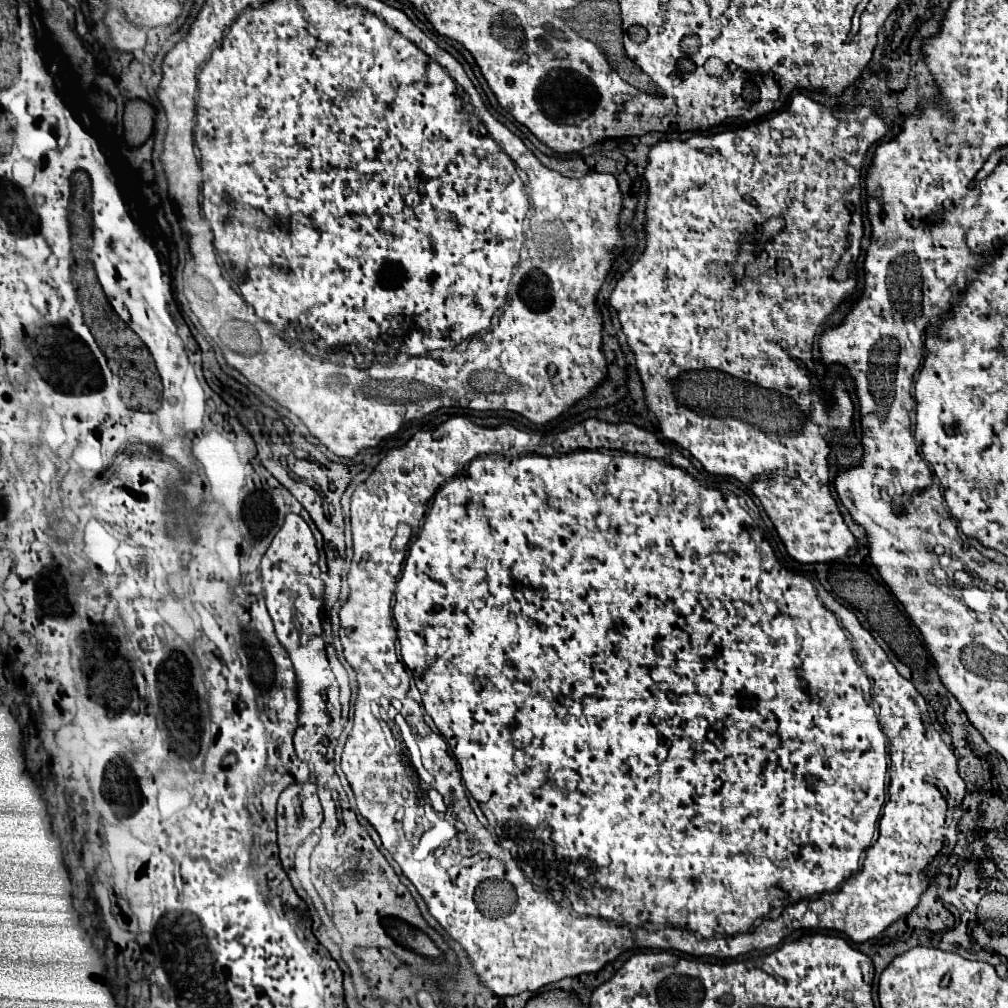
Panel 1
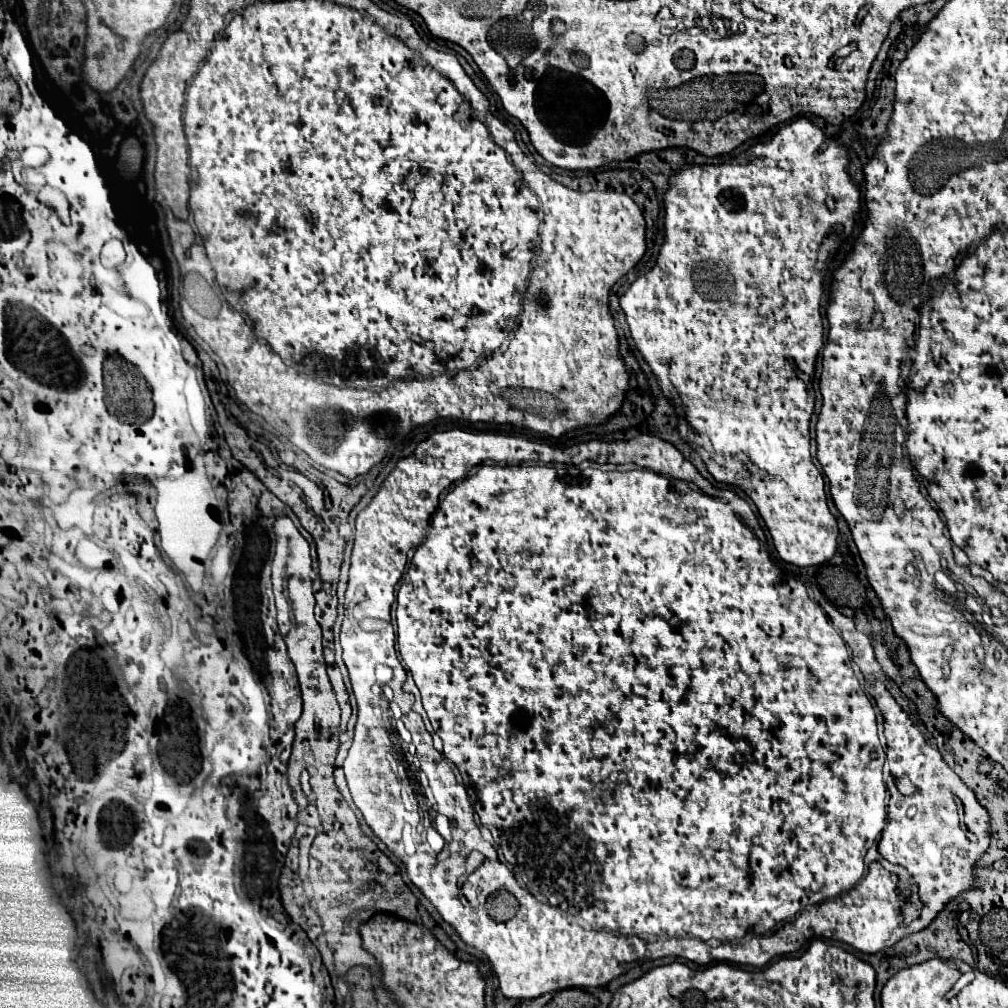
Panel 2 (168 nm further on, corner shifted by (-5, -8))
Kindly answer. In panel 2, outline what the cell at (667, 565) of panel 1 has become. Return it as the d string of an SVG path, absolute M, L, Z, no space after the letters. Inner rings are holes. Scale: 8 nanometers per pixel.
M452 428L443 432L434 432L429 438L427 438L427 440L423 440L423 442L417 446L417 450L415 450L411 456L399 460L397 468L405 470L407 476L415 476L415 478L419 478L421 492L425 492L425 498L429 498L429 516L431 516L433 510L437 508L439 494L445 492L451 484L453 484L453 486L451 486L451 490L447 492L447 496L443 498L443 502L439 504L439 510L435 512L435 516L433 516L433 520L431 520L431 526L429 526L429 532L427 532L427 538L423 540L423 544L421 544L421 542L381 542L381 540L375 542L375 530L377 530L377 528L375 528L375 526L359 526L359 516L357 516L357 530L355 530L353 554L351 554L351 570L349 570L349 582L347 582L347 592L345 592L345 618L343 618L343 628L341 628L341 648L343 648L343 662L345 662L347 670L349 670L349 678L351 678L351 686L353 686L353 694L355 694L355 700L357 700L359 720L357 720L355 725L353 742L351 748L349 748L349 754L347 754L347 758L345 758L343 770L345 770L345 776L347 776L347 784L349 784L349 790L351 790L353 802L355 802L355 806L361 810L365 822L367 822L367 824L371 826L371 830L373 830L373 832L375 832L375 834L377 834L377 836L389 846L389 850L391 850L397 858L401 858L401 860L405 862L405 866L407 866L407 874L409 874L411 882L413 882L413 884L415 884L415 886L417 886L417 888L419 888L419 890L421 890L421 892L423 892L423 894L435 904L435 908L441 912L443 920L449 922L449 924L457 930L456 932L467 945L475 947L485 954L489 959L489 962L493 964L493 971L499 980L499 989L505 997L519 1000L531 999L537 998L537 996L541 996L541 994L547 994L547 992L565 990L565 988L595 988L595 986L603 986L603 984L609 984L611 980L615 980L617 976L625 974L629 968L641 964L643 960L655 960L655 958L663 958L663 956L681 956L681 958L687 958L687 960L691 960L691 962L695 962L695 964L701 964L701 966L711 964L711 962L725 962L725 960L727 960L727 962L733 962L733 964L751 964L751 966L759 966L759 968L761 968L761 966L765 966L765 964L767 964L771 958L775 958L775 956L783 956L783 954L797 952L797 950L805 944L805 940L809 940L809 938L815 938L815 936L817 936L817 938L827 938L827 934L819 934L819 910L815 910L818 906L823 906L821 903L824 901L839 902L839 906L835 906L835 910L831 910L831 926L835 926L835 940L841 940L841 942L845 942L845 944L851 944L851 946L853 946L855 950L859 950L859 952L875 954L875 952L879 952L879 950L883 950L883 948L893 946L893 944L899 942L901 938L905 938L907 932L915 932L915 926L909 924L909 930L903 928L903 916L901 916L903 902L901 902L901 900L897 898L897 894L895 894L895 886L897 886L897 882L883 882L883 884L881 884L881 888L883 888L883 908L881 908L881 904L877 904L877 906L879 906L877 910L869 910L869 912L865 912L867 906L863 906L863 898L859 896L857 890L861 890L859 886L865 886L865 884L861 884L861 880L867 882L865 876L869 874L869 866L866 869L864 858L869 848L874 845L877 847L879 854L881 854L881 858L887 858L887 861L890 863L903 866L903 868L911 874L911 884L917 886L919 902L925 906L925 912L927 912L927 916L925 916L925 926L929 926L929 922L931 922L931 920L933 920L933 918L935 918L935 916L937 916L937 914L939 914L939 912L941 912L951 900L955 900L961 892L967 892L967 890L973 890L973 888L975 888L975 884L973 884L973 880L975 880L975 872L973 872L973 870L975 870L975 864L977 864L977 860L987 852L989 842L991 842L991 830L989 830L989 814L987 814L987 810L977 802L973 790L969 790L969 788L961 782L961 778L959 778L959 776L957 776L957 774L955 774L955 772L943 762L939 750L935 748L934 739L928 738L929 736L927 736L927 733L924 731L921 724L911 716L911 712L907 712L905 708L901 708L901 706L897 704L897 700L887 692L887 688L885 688L885 684L883 684L883 682L887 682L887 676L883 674L881 666L877 664L877 660L875 660L875 656L873 656L873 646L871 646L869 638L867 638L863 632L859 632L859 630L855 628L855 622L853 622L851 618L843 616L843 614L841 614L841 612L839 612L829 600L825 600L823 594L821 594L819 590L813 592L813 598L815 598L819 604L817 604L815 600L811 600L811 598L807 596L805 586L803 586L799 580L791 580L791 578L787 578L784 572L777 566L776 562L773 562L770 554L767 554L765 550L761 550L759 540L757 540L755 534L749 530L749 528L753 528L753 530L761 530L761 526L759 526L759 522L757 522L757 516L753 514L753 510L749 508L749 504L747 504L743 498L739 498L739 496L735 494L735 512L733 512L729 504L723 504L723 502L721 502L721 500L725 500L725 502L731 500L731 494L729 494L729 492L725 492L725 490L717 490L717 488L711 488L711 490L707 492L709 496L705 496L703 492L697 492L695 488L689 488L687 482L693 482L697 488L701 488L699 482L709 482L709 480L705 480L705 478L697 472L697 468L695 468L689 460L685 460L683 454L681 454L671 442L661 440L661 438L657 438L657 436L651 436L651 434L643 434L643 436L637 436L637 438L633 438L633 440L619 440L619 442L599 442L599 440L591 440L591 442L581 442L581 444L575 444L575 446L564 447L548 445L548 443L540 440L534 441L523 436L519 437L516 435L492 433L490 431L476 432ZM485 460L507 462L507 464L517 464L517 466L483 464ZM527 460L541 460L541 462L545 462L545 464L553 464L553 462L579 462L579 464L581 464L581 462L585 462L585 460L589 460L589 462L613 462L613 464L615 464L615 462L617 462L617 464L621 464L621 462L633 462L633 464L637 464L639 468L647 468L647 470L629 470L629 472L611 470L611 472L603 472L603 470L597 470L597 468L579 468L579 466L531 466L531 464L519 464L519 462L527 462ZM477 464L483 464L483 466L479 466L479 470L477 470L475 474L469 474L465 480L461 480L461 478L463 478L473 466L477 466ZM651 470L653 470L653 472L651 472ZM657 472L659 472L659 474L657 474ZM661 474L663 474L663 476L661 476ZM667 476L671 476L671 478L667 478ZM673 478L679 480L679 488L677 488L677 480L673 480ZM459 480L461 480L461 482L459 482ZM683 480L687 480L687 482L683 482ZM455 482L457 482L457 484L455 484ZM711 496L713 496L713 498L711 498ZM715 498L719 498L719 500L715 500ZM541 510L543 510L543 514L541 514ZM735 514L737 514L743 522L741 522ZM655 520L657 520L657 522L655 522ZM655 524L657 524L657 526L655 526ZM743 524L745 524L745 526L743 526ZM747 526L749 526L749 528L747 528ZM419 544L421 544L421 546L419 546ZM415 546L419 546L419 548L417 548L417 552L415 552L413 560L411 560L411 566L409 566L407 574L405 574L403 580L401 580L401 588L399 588L399 592L397 592L397 644L399 644L399 652L401 652L401 658L403 658L403 662L405 662L405 668L409 670L407 675L405 668L401 666L401 662L399 662L399 658L397 658L397 654L395 654L395 630L393 630L393 626L391 626L389 610L391 610L391 604L395 602L395 584L399 582L399 578L401 578L401 574L403 574L403 570L405 570L405 564L407 564L407 552L409 552L411 548L415 548ZM821 608L823 608L827 614L823 614ZM827 616L829 616L829 618L827 618ZM833 624L839 628L841 634L837 632L837 628L835 628ZM841 636L843 636L843 638L841 638ZM843 640L845 640L845 642L843 642ZM845 644L849 644L849 648L851 648L851 658L853 658L853 662L861 668L861 672L863 672L863 676L865 676L865 690L859 686L859 680L855 678L855 674L853 674L853 670L851 670L851 658L849 658L849 652L847 652L847 646L845 646ZM379 668L383 668L383 670L387 668L387 672L381 674ZM411 674L413 674L413 678ZM405 676L407 676L406 682ZM393 678L397 678L397 680L393 680ZM403 682L405 682L404 687ZM415 684L417 684L417 686ZM403 688L410 690L414 695L405 691ZM865 692L867 692L869 696L875 698L875 704L877 704L877 708L879 708L879 712L881 712L881 716L883 716L887 748L886 746L879 744L875 710L873 710L873 704L869 702L869 698L867 698ZM421 698L423 698L423 704ZM381 700L383 700L383 702L381 702ZM409 712L415 712L415 714L419 713L422 716L421 720L423 718L424 721L423 726L425 726L427 731L432 735L434 748L441 752L445 759L450 763L453 772L455 772L457 782L465 786L467 790L467 798L469 798L469 804L471 804L471 808L473 808L473 816L471 816L471 820L461 820L459 826L451 826L450 828L451 822L449 822L449 818L437 812L437 802L435 802L433 790L429 788L429 778L427 778L427 774L421 770L421 762L419 762L419 758L415 756L417 746L413 744L413 734L407 730L407 724L403 722L403 716L409 714ZM431 724L433 724L433 728ZM385 726L387 726L389 734L387 734ZM389 738L391 738L391 740L389 740ZM391 742L393 742L393 744L391 744ZM391 750L393 750L393 752L391 752ZM886 751L887 762L889 762L889 772L891 772L891 776L893 776L893 780L889 780L887 786L883 779L883 769L886 765ZM385 756L387 756L387 758L385 758ZM387 760L389 760L389 762L387 762ZM389 764L391 764L391 766L389 766ZM391 768L395 770L395 774L393 774ZM895 776L907 776L907 778L911 780L911 784L915 786L913 794L909 794L909 796L901 794L899 788L897 788L897 784L895 784ZM886 798L889 798L889 812L887 811L888 806L886 806L885 803ZM907 808L909 808L908 811ZM430 822L433 822L433 828L436 829L444 839L444 847L439 853L433 852L431 846L426 842L427 830L430 828ZM482 824L485 827L483 827ZM482 837L491 843L495 840L495 844L493 843L493 845L501 850L501 854L505 856L505 860L509 860L509 864L511 864L517 872L523 872L523 874L525 874L527 880L523 881L529 892L523 888L519 876L517 876L513 870L509 870L507 866L503 866L503 864L499 862L497 850L490 843L485 843ZM450 842L452 842L452 844L449 844ZM833 844L835 844L835 846L833 846ZM477 849L481 850L481 853L485 858L483 858L483 862L481 862L471 874L465 874L465 872L467 872L465 869L465 860L473 850ZM857 882L859 882L859 884L857 884ZM855 884L857 884L857 886L855 886ZM459 890L461 890L461 894L463 894L463 902L459 902ZM841 892L843 892L843 894L841 894ZM845 892L847 892L847 894L845 894ZM849 892L853 892L855 898L851 898ZM839 894L841 894L841 896L839 896ZM465 900L467 900L467 902L465 902ZM855 900L857 900L857 906L855 906ZM552 904L555 904L555 906L551 906ZM859 910L863 910L863 914L861 914ZM802 911L803 916L797 916L793 922L781 924L779 928L775 928L773 932L769 932L777 922L783 922L783 920L787 920L787 918L791 918L791 916L795 916L795 914L801 914ZM765 932L769 932L769 934L765 934ZM641 934L652 934L655 936L695 936L695 938L667 938L667 940L661 940L661 938L659 938L659 940L645 942L645 940L641 940ZM747 934L761 934L761 936L755 936L755 938L751 938L749 942L739 942L739 944L719 944L719 946L709 946L709 944L707 944L707 940L711 940L711 938L721 940L721 942L733 942L733 940L743 940ZM699 938L705 940L705 942L701 942Z

